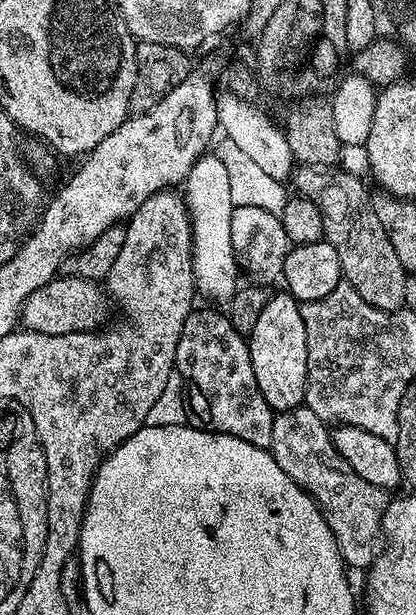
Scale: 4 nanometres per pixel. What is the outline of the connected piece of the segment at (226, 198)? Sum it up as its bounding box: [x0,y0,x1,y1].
[183,153,241,305]

